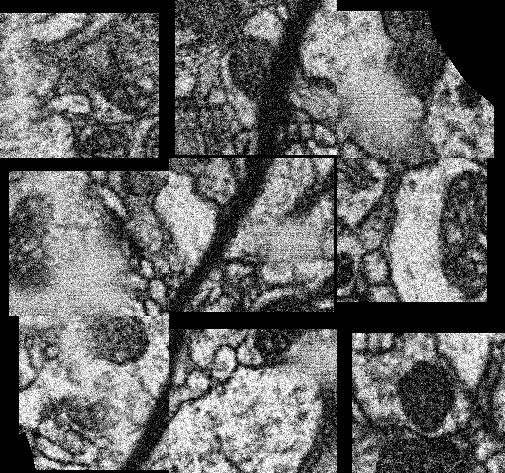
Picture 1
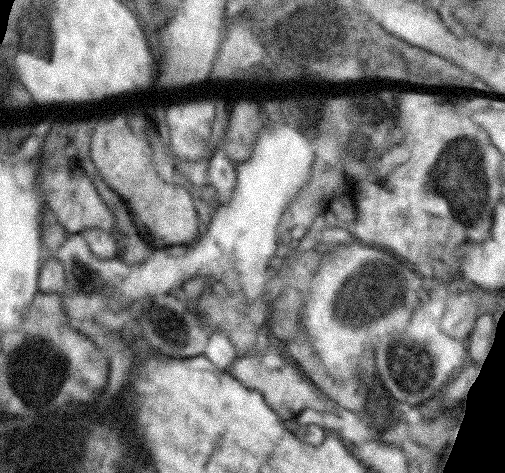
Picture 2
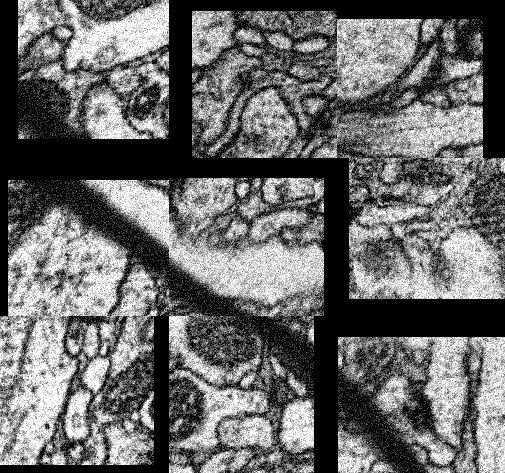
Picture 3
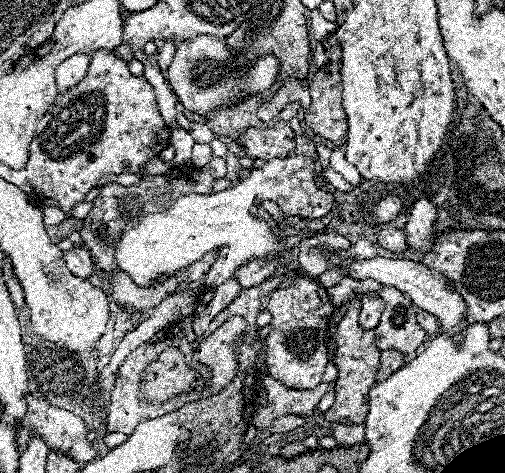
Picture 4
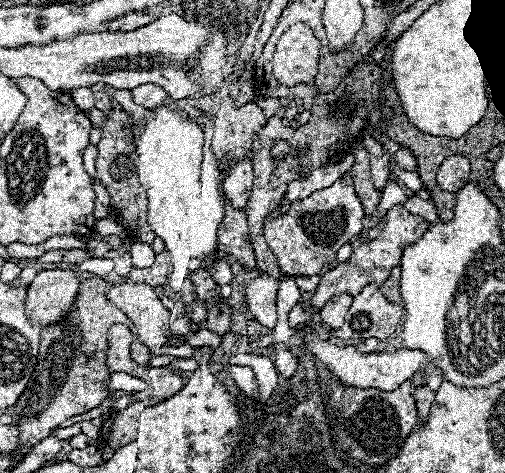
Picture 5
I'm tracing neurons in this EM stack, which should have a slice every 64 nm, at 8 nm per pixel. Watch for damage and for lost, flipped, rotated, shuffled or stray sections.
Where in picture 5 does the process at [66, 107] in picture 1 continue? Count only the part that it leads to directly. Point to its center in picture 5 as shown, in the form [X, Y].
[149, 95]

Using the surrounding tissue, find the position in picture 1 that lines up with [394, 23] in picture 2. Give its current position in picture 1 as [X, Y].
[77, 21]

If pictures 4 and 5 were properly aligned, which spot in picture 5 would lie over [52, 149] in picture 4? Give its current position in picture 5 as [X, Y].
[33, 135]

